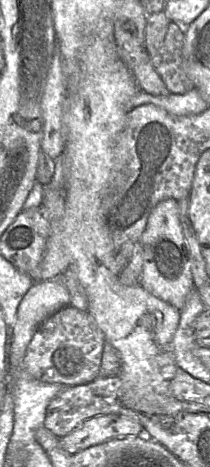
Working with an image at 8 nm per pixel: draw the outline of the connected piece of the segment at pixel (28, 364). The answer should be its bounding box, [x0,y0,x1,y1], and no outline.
[23,305,105,384]

